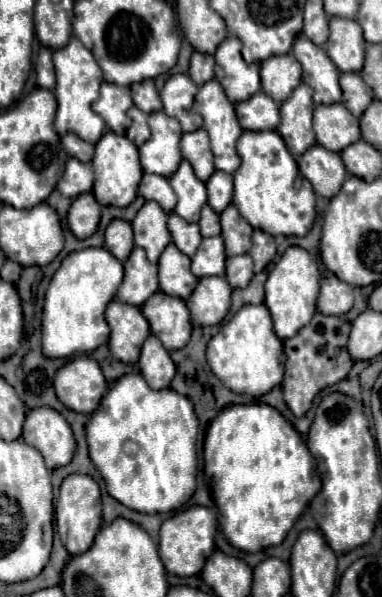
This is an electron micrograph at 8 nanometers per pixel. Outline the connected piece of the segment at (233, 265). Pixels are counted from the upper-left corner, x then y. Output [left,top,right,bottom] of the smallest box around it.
[227,254,253,288]

